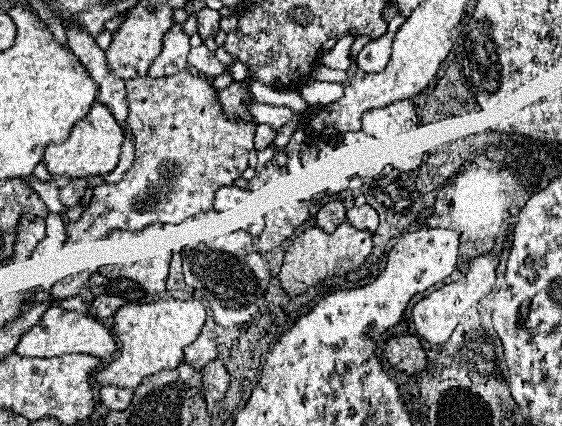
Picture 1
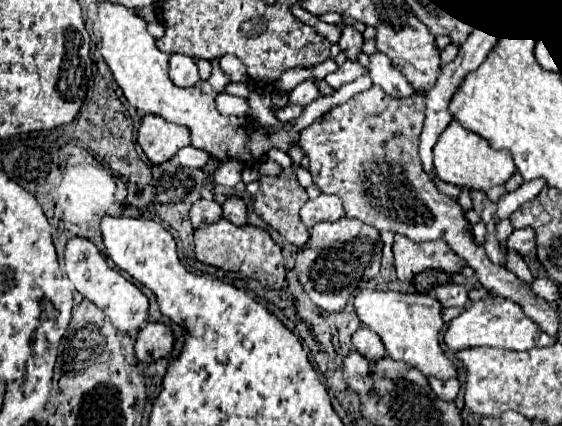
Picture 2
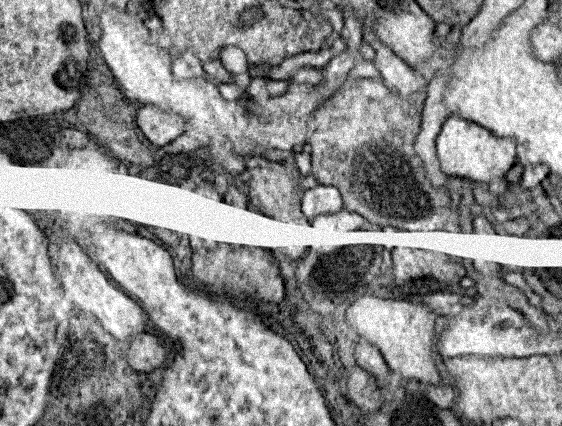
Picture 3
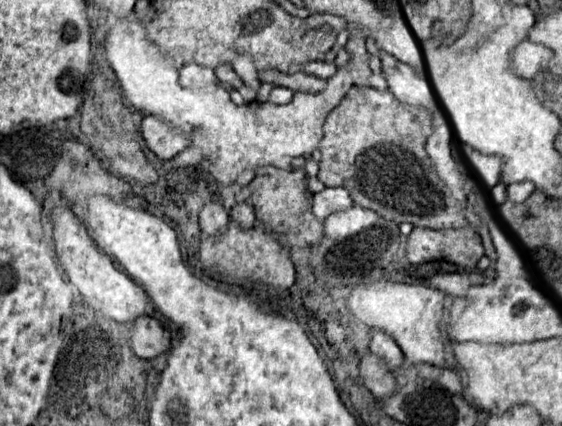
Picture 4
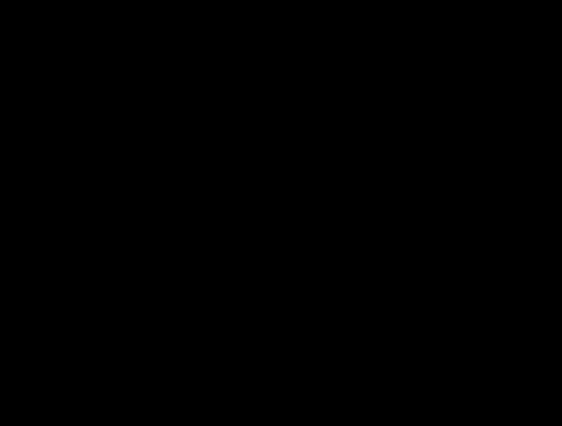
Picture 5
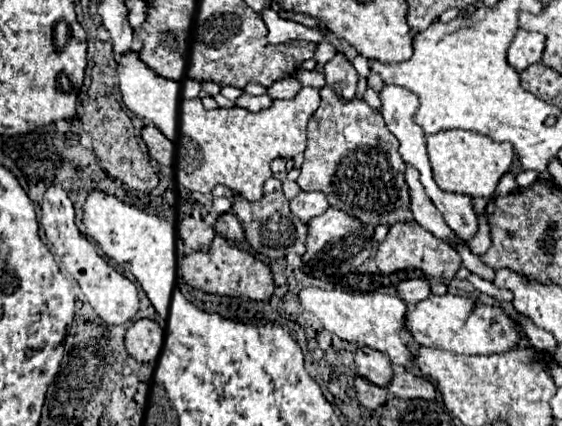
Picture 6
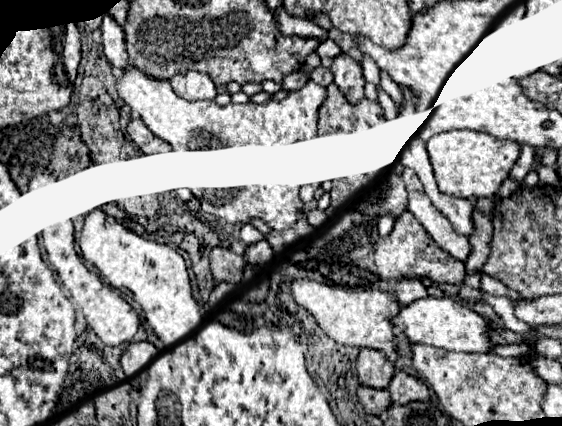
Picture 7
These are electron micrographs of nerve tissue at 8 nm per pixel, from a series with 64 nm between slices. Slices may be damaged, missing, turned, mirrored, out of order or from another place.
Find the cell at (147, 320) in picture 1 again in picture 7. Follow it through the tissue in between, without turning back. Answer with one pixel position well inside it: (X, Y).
(354, 316)

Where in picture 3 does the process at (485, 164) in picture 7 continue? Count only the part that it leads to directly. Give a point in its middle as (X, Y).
(470, 151)

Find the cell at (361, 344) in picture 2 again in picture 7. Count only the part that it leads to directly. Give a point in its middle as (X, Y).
(375, 370)

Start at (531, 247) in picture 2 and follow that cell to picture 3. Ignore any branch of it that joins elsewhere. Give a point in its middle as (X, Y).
(513, 227)

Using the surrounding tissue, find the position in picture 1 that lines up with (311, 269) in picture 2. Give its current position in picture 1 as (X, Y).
(254, 278)

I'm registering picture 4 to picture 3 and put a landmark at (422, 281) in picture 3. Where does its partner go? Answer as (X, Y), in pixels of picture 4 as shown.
(440, 264)

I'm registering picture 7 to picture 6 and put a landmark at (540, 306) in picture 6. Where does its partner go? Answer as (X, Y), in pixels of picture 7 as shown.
(542, 313)

